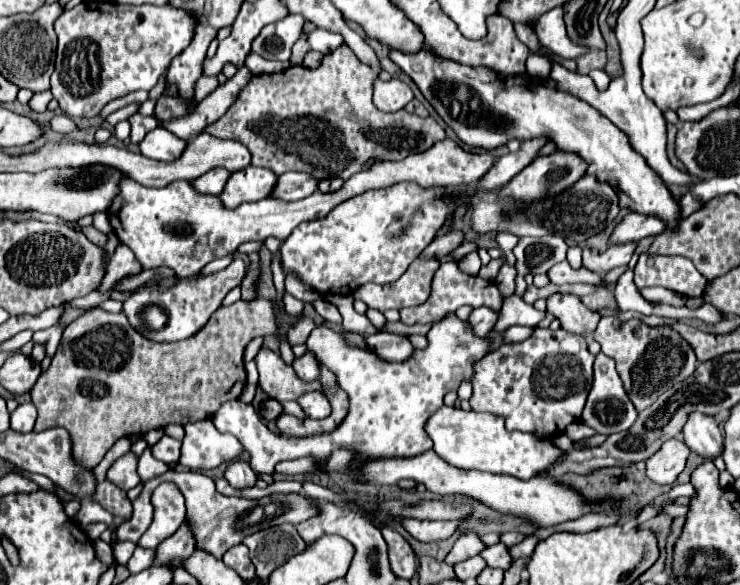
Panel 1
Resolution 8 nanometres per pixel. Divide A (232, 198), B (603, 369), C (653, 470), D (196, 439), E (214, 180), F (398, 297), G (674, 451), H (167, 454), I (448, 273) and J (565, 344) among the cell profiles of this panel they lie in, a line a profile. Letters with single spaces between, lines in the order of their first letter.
A
B
C G
D
E
F
H
I
J

